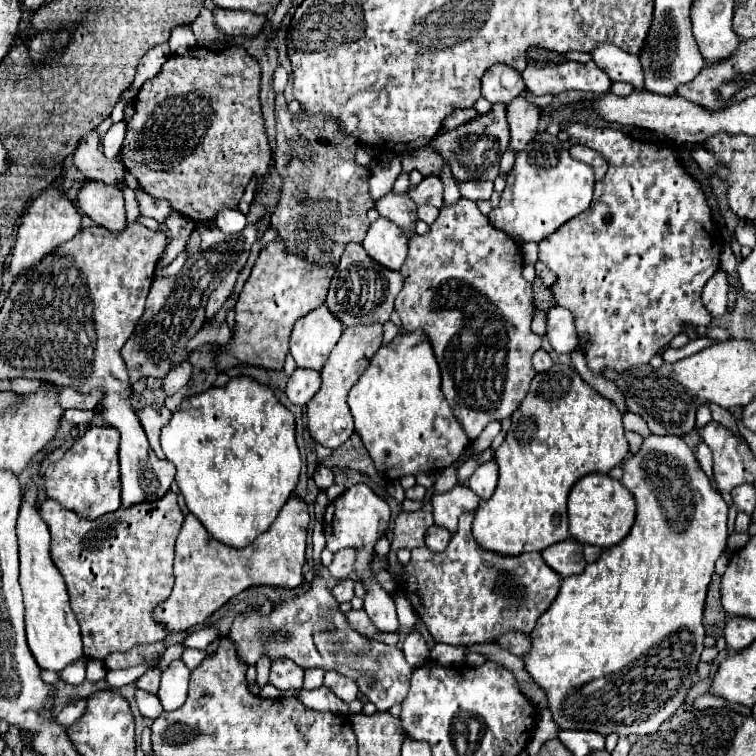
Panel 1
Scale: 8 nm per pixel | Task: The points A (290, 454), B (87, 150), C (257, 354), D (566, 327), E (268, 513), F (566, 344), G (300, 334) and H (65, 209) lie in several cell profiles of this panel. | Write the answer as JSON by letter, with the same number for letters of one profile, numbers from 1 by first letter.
{"A":1,"B":2,"C":3,"D":4,"E":1,"F":4,"G":5,"H":6}

